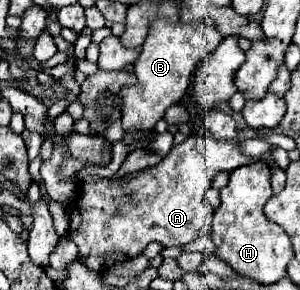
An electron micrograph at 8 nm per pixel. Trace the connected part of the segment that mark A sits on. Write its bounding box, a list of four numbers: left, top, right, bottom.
[69,135,275,273]

